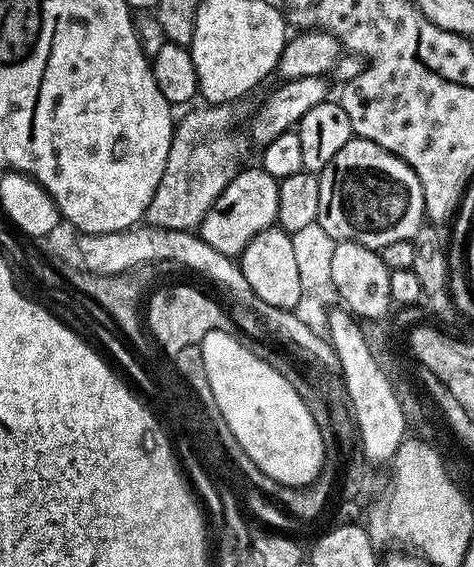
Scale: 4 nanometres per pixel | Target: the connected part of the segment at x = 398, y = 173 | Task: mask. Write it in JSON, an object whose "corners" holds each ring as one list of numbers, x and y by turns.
{"corners":[[353,138,333,154,333,162,318,173,321,199,317,223,334,240,357,242,381,250,389,242,412,241,425,224,421,182,405,162,390,156,381,146]]}

